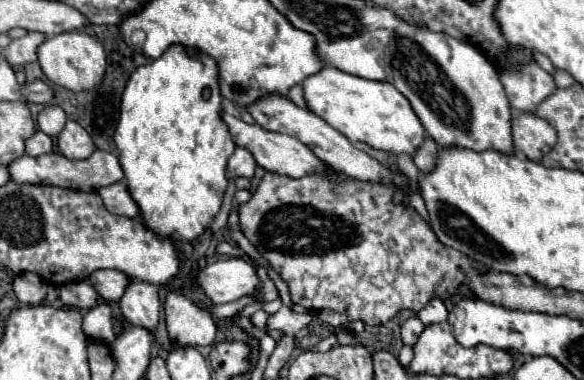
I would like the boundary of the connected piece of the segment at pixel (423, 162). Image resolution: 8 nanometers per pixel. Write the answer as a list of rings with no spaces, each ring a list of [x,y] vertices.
[[[426,137],[424,143],[416,149],[414,153],[414,163],[422,173],[432,171],[434,163],[436,163],[436,153],[438,153],[438,143],[432,137]]]

